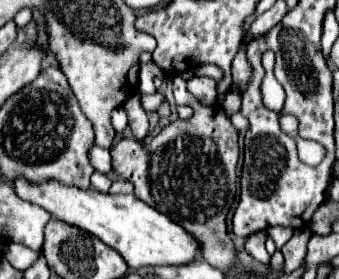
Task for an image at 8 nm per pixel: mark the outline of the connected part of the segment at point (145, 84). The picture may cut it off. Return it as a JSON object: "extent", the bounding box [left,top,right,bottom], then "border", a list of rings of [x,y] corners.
{"extent":[138,63,164,93],"border":[[[140,63],[140,71],[138,71],[138,89],[144,93],[154,93],[154,77],[156,75],[164,75],[162,69],[156,63]]]}

